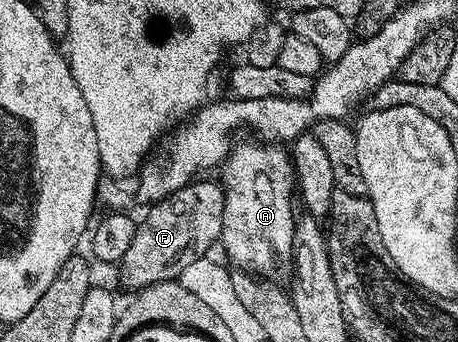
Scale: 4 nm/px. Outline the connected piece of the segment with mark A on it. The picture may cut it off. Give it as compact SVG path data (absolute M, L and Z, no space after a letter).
M252 140L233 145L218 170L218 178L224 188L224 211L219 245L228 253L229 263L237 262L239 269L251 272L269 282L283 283L292 272L292 249L297 215L292 214L294 202L294 173L292 155L283 145L269 144L264 140Z

